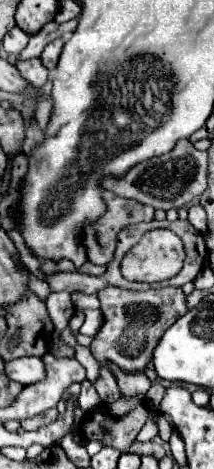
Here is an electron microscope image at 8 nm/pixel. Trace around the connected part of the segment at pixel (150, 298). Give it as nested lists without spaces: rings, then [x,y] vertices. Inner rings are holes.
[[[108,286],[98,292],[98,298],[102,304],[100,310],[104,314],[104,326],[94,336],[90,350],[100,362],[112,360],[124,372],[142,372],[152,360],[152,352],[166,328],[170,328],[180,316],[188,312],[186,294],[182,292],[182,288],[172,286],[144,292]]]

